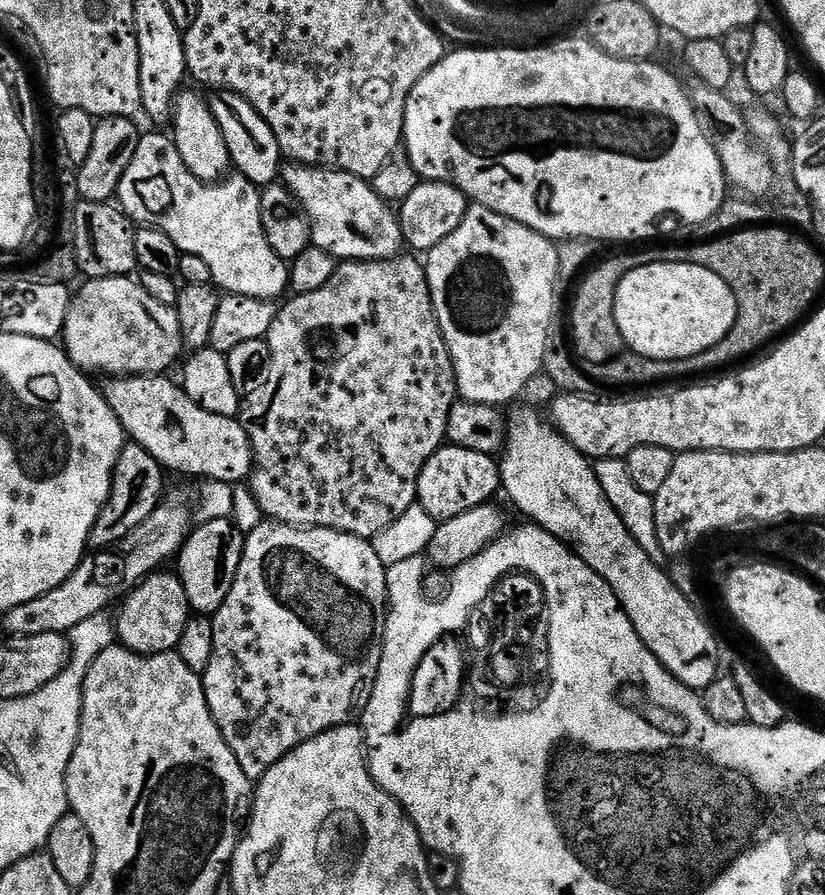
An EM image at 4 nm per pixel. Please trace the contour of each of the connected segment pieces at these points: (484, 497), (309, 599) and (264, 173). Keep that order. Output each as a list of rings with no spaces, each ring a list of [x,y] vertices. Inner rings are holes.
[[[441,446],[426,462],[418,477],[417,501],[424,507],[426,514],[439,522],[464,514],[474,506],[487,504],[497,491],[501,491],[500,466],[493,457],[478,454],[478,450],[466,450]]]
[[[264,523],[268,524],[260,524],[252,533],[247,533],[242,562],[238,566],[238,574],[234,574],[230,594],[226,594],[226,602],[222,602],[220,609],[211,617],[212,649],[208,652],[208,665],[205,666],[204,672],[202,668],[204,693],[210,706],[210,714],[218,730],[222,730],[226,746],[234,750],[234,758],[238,758],[242,774],[246,774],[253,782],[263,778],[285,754],[299,744],[305,744],[307,740],[326,730],[353,723],[357,719],[358,713],[367,704],[372,684],[376,681],[376,668],[380,665],[378,633],[382,628],[382,613],[388,599],[386,564],[385,561],[380,561],[372,540],[363,540],[354,534],[339,532],[336,528],[297,528],[295,524]]]
[[[213,91],[210,107],[214,122],[218,122],[218,130],[222,130],[231,167],[254,185],[277,183],[282,176],[282,157],[278,138],[274,138],[274,130],[270,130],[266,118],[262,118],[262,114],[258,114],[258,110],[254,110],[254,106],[250,106],[250,102],[246,102],[246,98],[236,92]]]

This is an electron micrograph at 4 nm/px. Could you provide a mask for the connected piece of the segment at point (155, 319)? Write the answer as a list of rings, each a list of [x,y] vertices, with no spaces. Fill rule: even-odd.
[[[111,276],[110,278],[102,278],[101,280],[88,280],[80,288],[80,293],[77,291],[72,297],[72,305],[68,307],[66,314],[66,322],[62,333],[62,344],[66,349],[68,357],[72,363],[81,370],[89,370],[88,368],[102,368],[108,372],[106,374],[129,374],[132,376],[144,376],[147,374],[164,374],[169,370],[168,367],[175,362],[176,359],[181,359],[180,351],[185,351],[186,345],[182,334],[180,333],[180,323],[178,322],[178,314],[175,307],[171,303],[163,304],[156,296],[151,296],[146,289],[140,284],[135,284],[132,278],[128,276]]]

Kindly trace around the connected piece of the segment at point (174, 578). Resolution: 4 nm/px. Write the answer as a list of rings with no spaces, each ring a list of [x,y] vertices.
[[[157,570],[144,577],[123,597],[124,605],[121,606],[120,613],[114,616],[114,632],[119,643],[131,652],[140,652],[143,656],[179,649],[184,627],[188,624],[188,616],[190,617],[186,590],[179,575],[172,573],[171,576],[164,571],[168,570]]]

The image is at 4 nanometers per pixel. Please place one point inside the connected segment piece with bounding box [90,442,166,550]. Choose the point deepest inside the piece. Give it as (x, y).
(138, 481)

